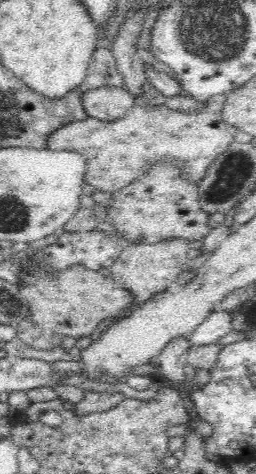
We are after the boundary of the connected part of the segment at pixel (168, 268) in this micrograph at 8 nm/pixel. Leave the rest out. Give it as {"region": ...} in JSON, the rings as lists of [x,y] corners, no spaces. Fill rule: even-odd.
{"region":[[[171,238],[156,244],[131,243],[125,251],[120,253],[116,263],[111,266],[110,275],[118,277],[116,279],[118,285],[122,285],[129,292],[132,291],[136,303],[144,303],[154,293],[175,288],[175,281],[179,273],[190,264],[187,260],[188,250],[190,250],[188,244],[188,240],[180,238]]]}

